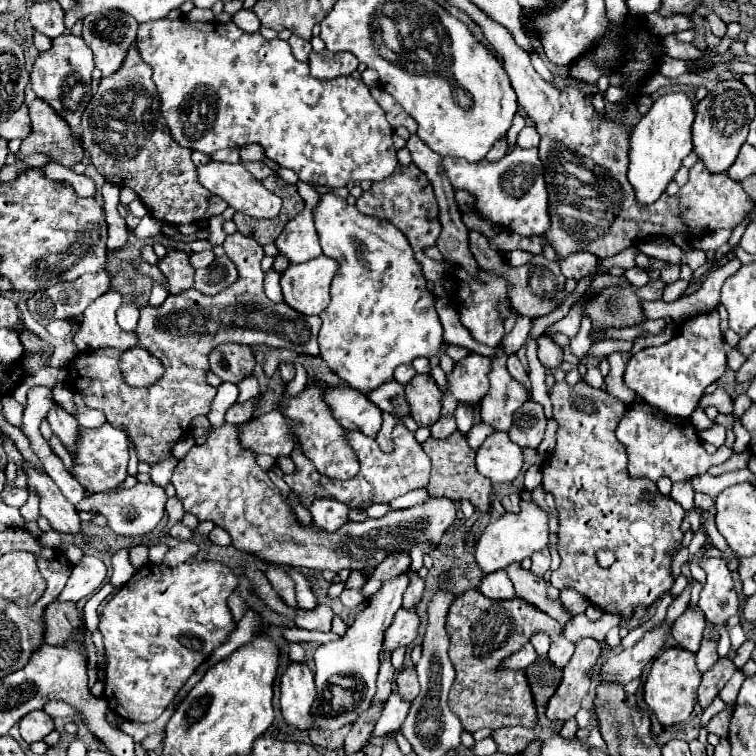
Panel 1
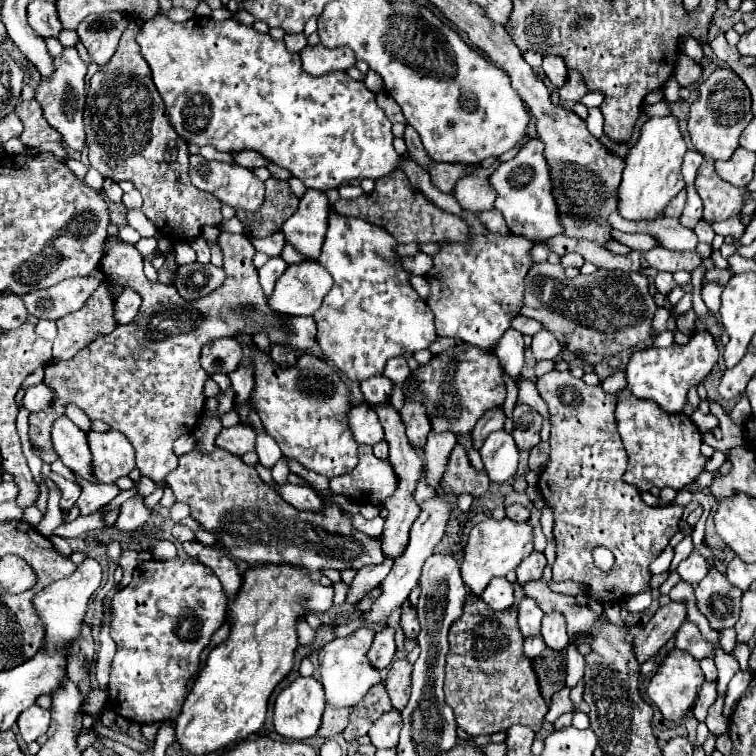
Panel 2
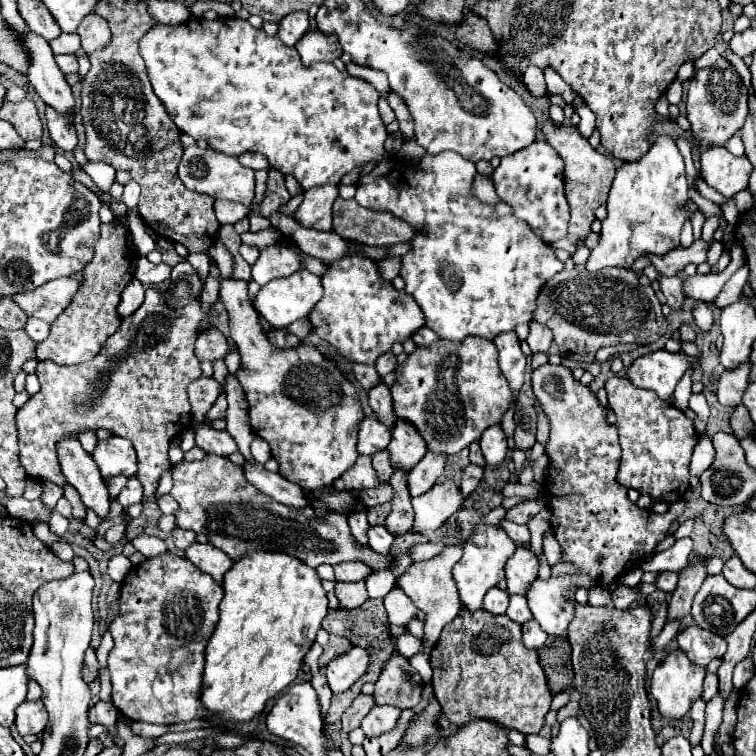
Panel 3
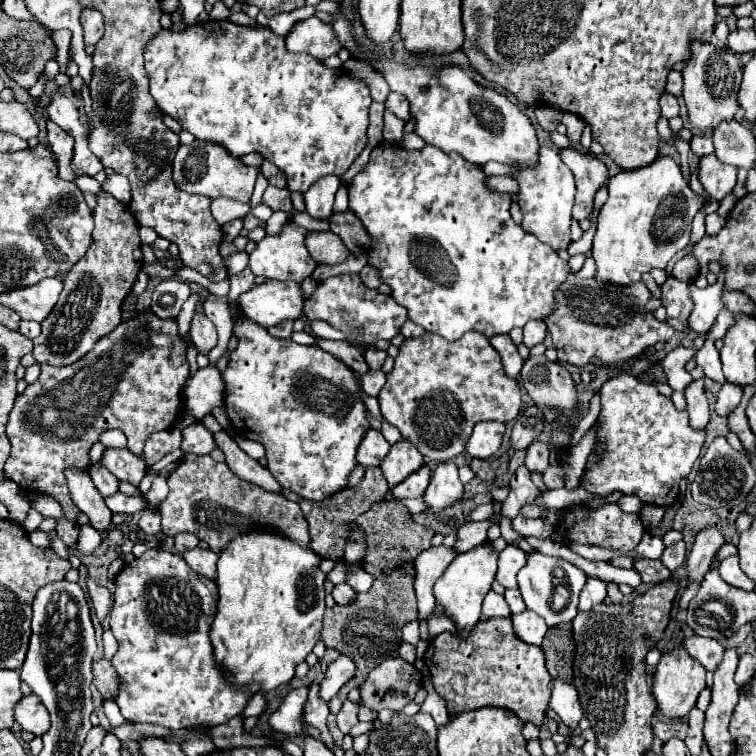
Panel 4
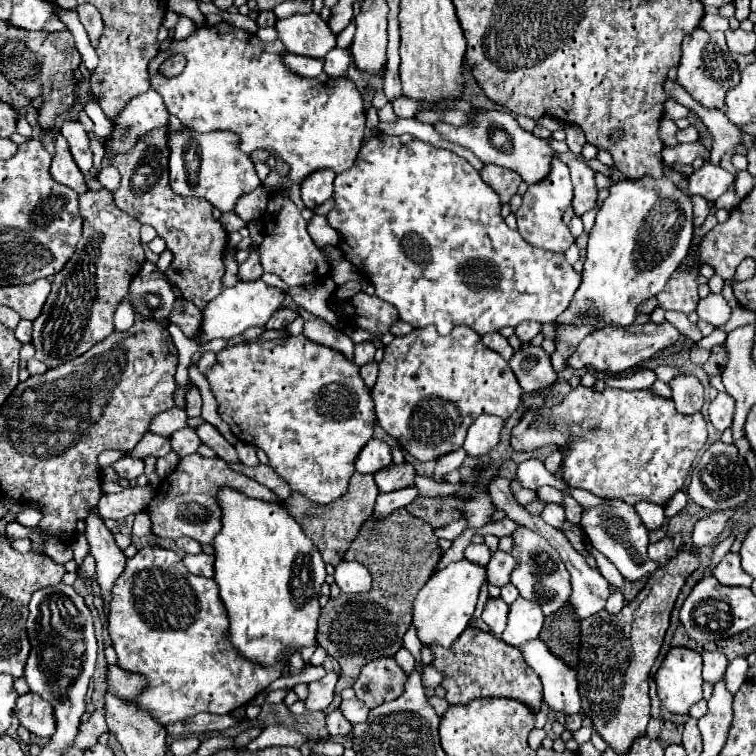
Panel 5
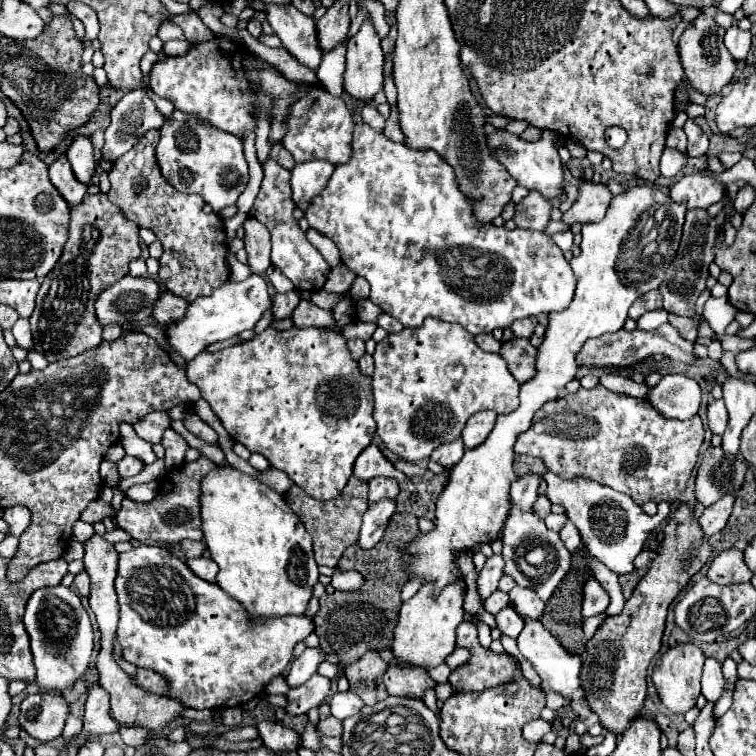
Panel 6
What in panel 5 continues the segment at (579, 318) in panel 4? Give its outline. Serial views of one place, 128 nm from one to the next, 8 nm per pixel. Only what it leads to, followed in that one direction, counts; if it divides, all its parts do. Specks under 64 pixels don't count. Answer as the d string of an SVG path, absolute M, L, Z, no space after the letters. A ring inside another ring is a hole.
M646 322L646 324L632 324L628 328L620 328L616 324L606 324L602 328L596 328L590 332L566 358L568 366L572 368L584 368L590 364L590 368L600 370L600 372L614 372L620 374L628 368L634 368L636 364L642 364L648 360L654 352L662 350L664 346L672 346L678 340L680 332L670 324L656 324L656 322Z

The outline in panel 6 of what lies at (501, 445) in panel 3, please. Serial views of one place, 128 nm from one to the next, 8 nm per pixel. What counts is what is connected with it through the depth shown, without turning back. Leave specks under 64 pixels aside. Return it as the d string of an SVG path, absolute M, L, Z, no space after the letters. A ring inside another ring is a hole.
M490 410L474 414L466 422L466 428L462 430L462 440L464 440L466 448L476 448L476 446L484 444L484 440L488 438L488 434L492 432L492 428L496 424L496 418L498 418L498 414L490 412Z

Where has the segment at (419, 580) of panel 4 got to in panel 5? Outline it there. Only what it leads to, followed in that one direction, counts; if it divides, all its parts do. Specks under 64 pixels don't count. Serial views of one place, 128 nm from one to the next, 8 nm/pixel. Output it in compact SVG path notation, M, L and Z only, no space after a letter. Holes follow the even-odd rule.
M482 542L482 544L470 544L464 550L464 558L468 558L470 562L476 562L480 566L486 566L488 560L490 560L490 556L492 556L492 552L490 552L490 548L488 548L486 542ZM412 624L412 626L408 628L408 632L404 634L404 648L408 648L408 650L414 654L416 666L418 666L418 664L420 664L420 648L422 648L422 644L420 644L420 640L418 640L418 630L416 630L414 624Z

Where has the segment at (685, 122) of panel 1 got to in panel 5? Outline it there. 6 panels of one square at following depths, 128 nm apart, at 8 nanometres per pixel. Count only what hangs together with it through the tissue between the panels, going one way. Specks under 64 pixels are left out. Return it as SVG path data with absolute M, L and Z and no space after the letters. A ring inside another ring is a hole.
M644 176L640 180L618 180L614 182L614 186L610 188L610 196L604 200L598 216L596 216L596 224L588 236L588 258L582 270L582 284L574 294L572 304L568 306L568 310L564 314L558 316L558 332L556 332L556 352L552 354L552 366L556 366L556 372L562 372L566 366L566 358L572 352L572 348L588 334L592 332L596 326L592 326L586 320L586 314L592 310L592 306L596 308L596 314L600 316L600 324L604 322L608 324L620 324L620 326L628 326L634 324L634 320L638 318L638 306L642 302L646 302L648 298L656 296L664 284L670 280L672 272L680 266L680 262L686 258L690 244L692 244L692 232L694 232L694 224L692 224L692 202L686 194L682 194L676 184L672 182L672 178L662 176L662 178L652 178L652 176Z

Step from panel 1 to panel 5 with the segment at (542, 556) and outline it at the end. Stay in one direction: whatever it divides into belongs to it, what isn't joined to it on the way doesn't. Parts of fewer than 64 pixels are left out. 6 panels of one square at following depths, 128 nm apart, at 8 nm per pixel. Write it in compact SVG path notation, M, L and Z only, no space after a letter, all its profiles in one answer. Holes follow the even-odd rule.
M496 550L486 568L488 568L488 582L494 586L504 586L510 582L510 574L516 568L516 560L510 552Z

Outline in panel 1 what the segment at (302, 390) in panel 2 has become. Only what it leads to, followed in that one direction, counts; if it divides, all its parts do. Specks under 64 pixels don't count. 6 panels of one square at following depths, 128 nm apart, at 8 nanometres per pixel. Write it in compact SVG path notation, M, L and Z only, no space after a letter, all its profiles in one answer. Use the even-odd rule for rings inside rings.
M310 382L304 388L304 392L298 394L296 398L292 398L292 400L280 398L278 406L294 422L294 430L296 430L296 436L298 436L302 448L304 448L304 454L308 458L312 458L312 462L316 464L316 468L318 468L320 474L336 478L336 480L348 480L348 478L356 476L356 472L358 472L356 454L346 444L346 440L344 440L344 428L334 420L330 408L322 400L320 388L314 382Z

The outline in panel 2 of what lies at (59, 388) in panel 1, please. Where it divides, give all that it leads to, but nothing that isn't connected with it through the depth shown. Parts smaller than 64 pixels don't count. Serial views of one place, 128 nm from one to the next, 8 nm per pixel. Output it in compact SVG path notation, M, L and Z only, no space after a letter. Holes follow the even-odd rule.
M70 404L66 406L66 416L68 416L74 424L78 424L84 432L90 430L90 418L88 418L80 408L76 408L74 404L72 404L72 406L70 406Z

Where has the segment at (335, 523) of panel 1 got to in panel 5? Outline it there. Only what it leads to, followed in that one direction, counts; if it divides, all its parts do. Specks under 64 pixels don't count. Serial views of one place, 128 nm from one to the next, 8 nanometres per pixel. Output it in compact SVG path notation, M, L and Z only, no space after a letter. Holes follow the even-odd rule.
M202 424L202 426L196 428L196 432L198 432L200 440L202 440L206 446L210 446L226 464L242 464L242 462L238 460L236 448L234 448L212 424Z

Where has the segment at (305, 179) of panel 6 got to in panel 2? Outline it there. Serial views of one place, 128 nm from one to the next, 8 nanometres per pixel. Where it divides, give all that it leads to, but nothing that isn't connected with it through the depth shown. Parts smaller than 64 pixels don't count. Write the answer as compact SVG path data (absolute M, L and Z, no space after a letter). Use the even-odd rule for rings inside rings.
M306 190L300 198L300 206L294 216L286 220L282 226L282 234L286 244L296 248L304 256L314 256L318 260L320 248L326 234L326 220L328 220L330 202L324 192L320 190Z

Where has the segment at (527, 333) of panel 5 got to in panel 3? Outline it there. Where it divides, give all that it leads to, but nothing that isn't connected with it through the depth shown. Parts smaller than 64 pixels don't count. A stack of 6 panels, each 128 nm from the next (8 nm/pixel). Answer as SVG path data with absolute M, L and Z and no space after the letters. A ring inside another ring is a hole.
M536 322L530 324L530 334L528 334L526 342L528 342L528 346L530 346L530 350L534 354L536 352L548 352L552 340L554 340L554 336L552 336L552 332L546 326L536 324Z

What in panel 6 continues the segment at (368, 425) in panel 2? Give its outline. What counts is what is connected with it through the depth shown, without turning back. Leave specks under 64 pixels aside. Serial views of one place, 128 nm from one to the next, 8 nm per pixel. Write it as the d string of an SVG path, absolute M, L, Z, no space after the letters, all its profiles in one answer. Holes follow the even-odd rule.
M370 444L368 448L362 450L362 454L356 458L354 462L354 476L358 476L360 480L372 480L376 476L390 476L396 478L398 482L410 482L402 472L398 472L390 460L380 452L380 448L376 444Z

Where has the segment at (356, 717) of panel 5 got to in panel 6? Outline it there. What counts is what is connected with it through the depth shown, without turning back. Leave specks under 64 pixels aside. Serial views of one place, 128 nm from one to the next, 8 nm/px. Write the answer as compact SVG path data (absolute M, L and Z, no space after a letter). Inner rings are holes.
M338 692L334 694L332 702L330 702L330 712L332 716L336 716L338 720L344 720L348 716L356 716L360 710L362 710L364 702L360 700L360 696L356 696L354 692Z

